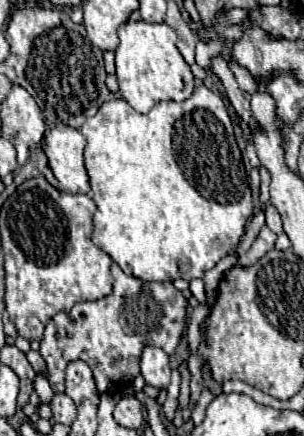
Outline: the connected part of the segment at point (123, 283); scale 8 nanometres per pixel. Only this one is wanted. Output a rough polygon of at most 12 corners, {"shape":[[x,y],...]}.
{"shape":[[124,275],[46,325],[54,393],[70,361],[100,393],[136,377],[138,353],[174,353],[188,301],[170,281]]}

